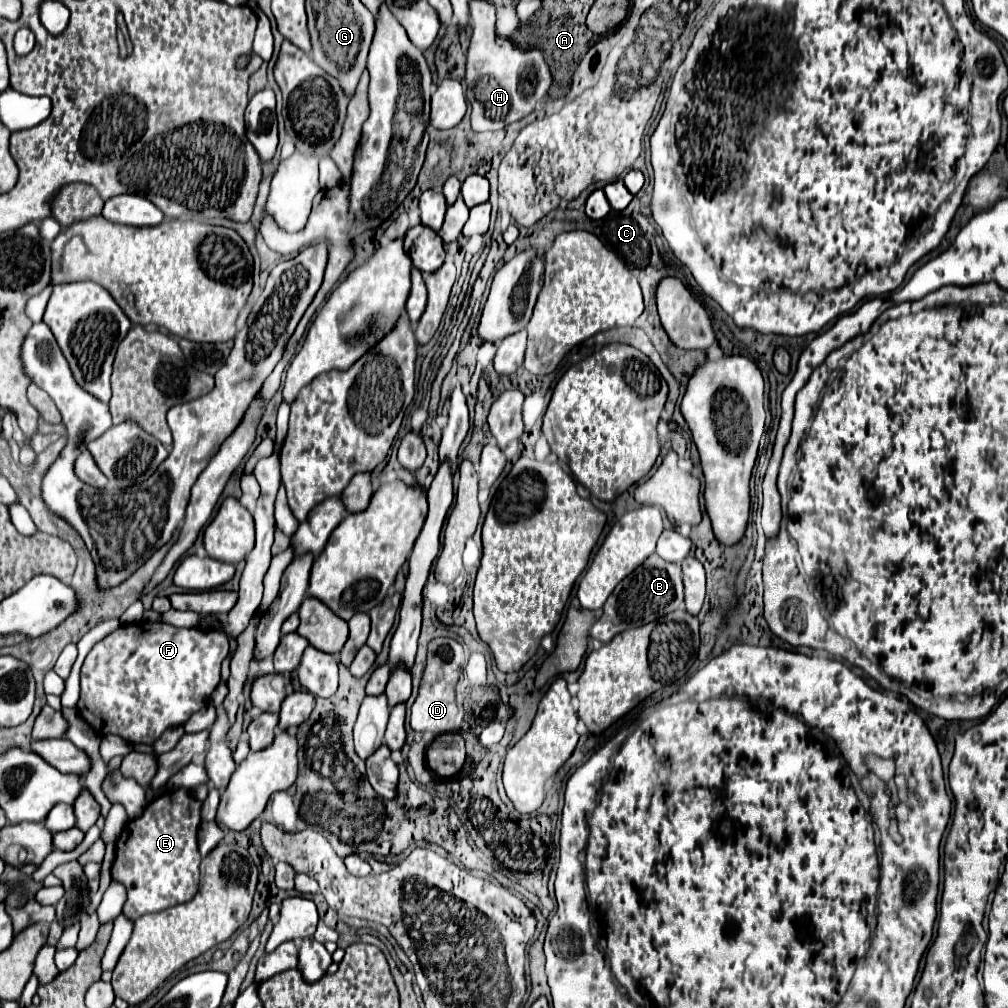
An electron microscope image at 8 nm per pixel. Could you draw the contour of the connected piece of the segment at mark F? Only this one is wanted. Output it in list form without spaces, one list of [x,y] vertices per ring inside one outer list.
[[[137,622],[119,626],[87,654],[81,668],[81,696],[77,710],[101,736],[115,734],[131,744],[153,744],[167,728],[185,724],[193,712],[205,708],[221,676],[221,662],[229,654],[229,642],[219,630],[175,628],[165,622]]]

